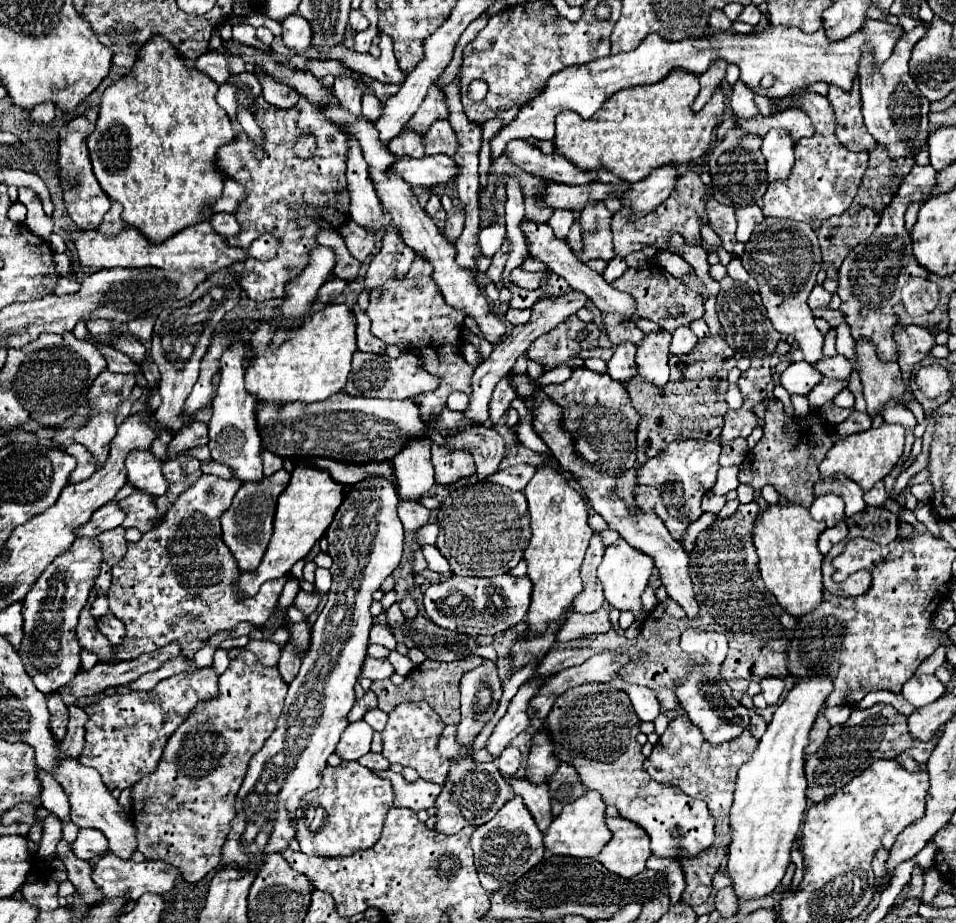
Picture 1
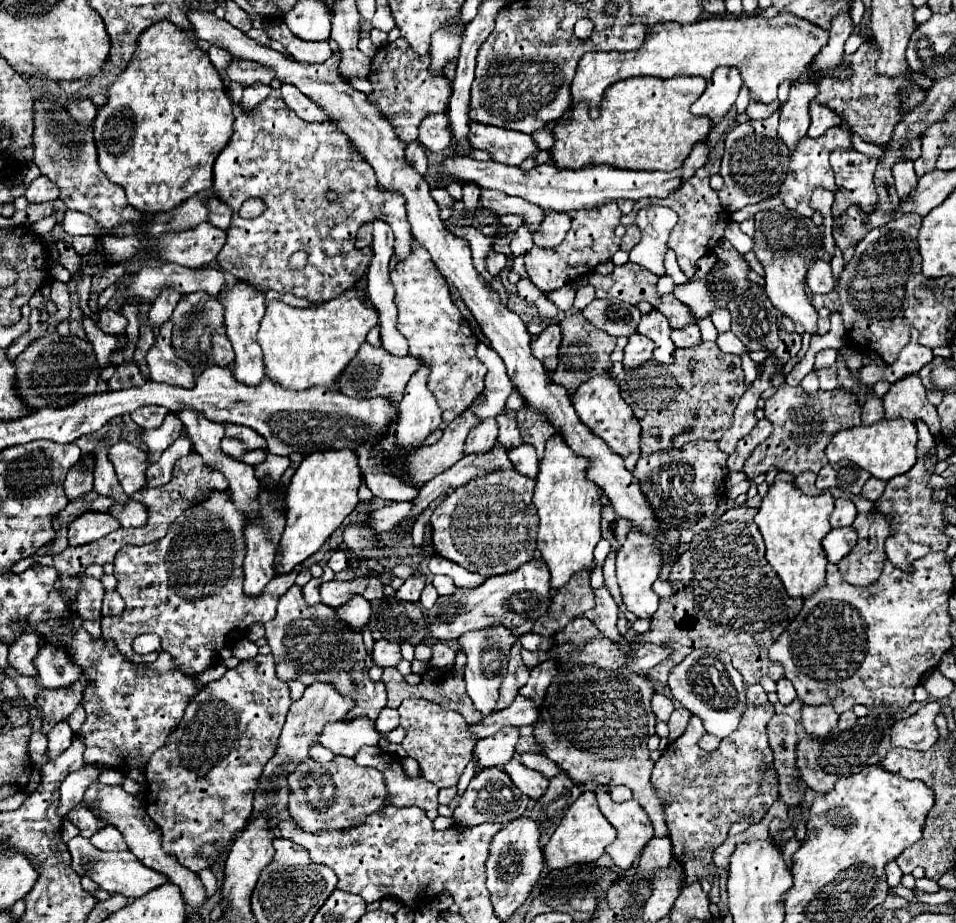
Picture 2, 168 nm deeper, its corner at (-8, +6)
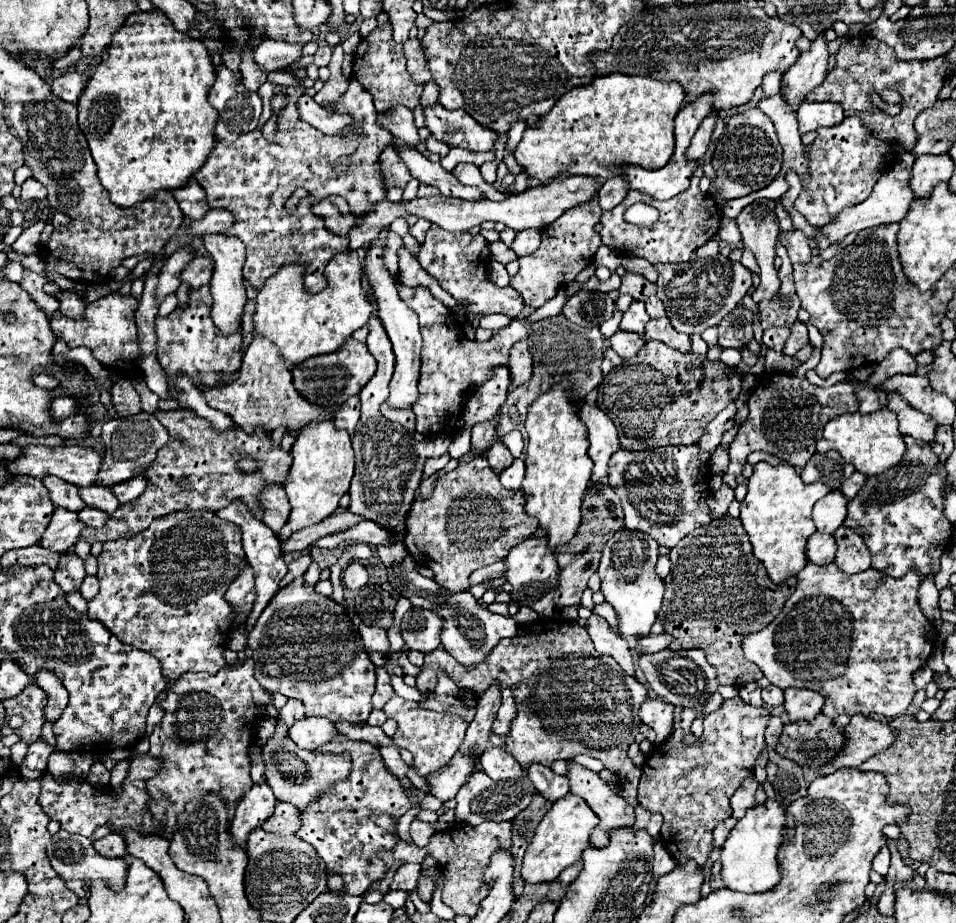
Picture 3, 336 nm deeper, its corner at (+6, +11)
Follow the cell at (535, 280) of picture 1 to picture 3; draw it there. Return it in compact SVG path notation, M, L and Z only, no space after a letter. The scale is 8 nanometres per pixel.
M593 198L587 204L567 210L561 218L557 218L553 224L541 230L541 246L531 256L519 258L521 268L511 278L511 288L515 288L523 296L525 304L529 304L531 308L541 308L559 292L563 284L571 284L577 278L577 274L593 260L597 248L601 246L601 238L593 230L599 218L601 206L597 198Z

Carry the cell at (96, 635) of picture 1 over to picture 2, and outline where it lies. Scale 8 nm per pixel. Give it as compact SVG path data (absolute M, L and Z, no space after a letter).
M83 575L83 587L77 593L77 615L83 621L101 621L101 603L105 589L101 581Z

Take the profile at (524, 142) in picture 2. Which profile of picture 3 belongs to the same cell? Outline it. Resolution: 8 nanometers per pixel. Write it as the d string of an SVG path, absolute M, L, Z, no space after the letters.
M441 104L425 106L425 128L453 148L469 148L473 152L487 152L495 146L497 134L477 124L465 110L447 110Z

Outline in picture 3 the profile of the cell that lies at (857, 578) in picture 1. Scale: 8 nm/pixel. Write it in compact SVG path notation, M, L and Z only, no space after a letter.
M841 526L833 536L837 540L835 564L845 574L857 574L857 572L871 568L871 554L869 554L863 538L855 530Z

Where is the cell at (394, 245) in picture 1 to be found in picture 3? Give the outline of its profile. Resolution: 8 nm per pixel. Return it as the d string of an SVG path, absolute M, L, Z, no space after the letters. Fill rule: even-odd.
M351 78L349 88L339 98L335 110L355 118L353 132L347 132L345 136L323 136L317 128L299 120L297 100L304 94L304 90L303 86L295 84L283 88L283 92L289 94L289 104L279 112L277 136L269 142L263 138L261 128L273 116L269 102L275 92L281 92L281 88L271 82L265 82L259 88L259 96L263 100L259 126L229 146L217 142L193 178L205 190L207 204L211 208L225 208L235 214L237 220L227 230L227 234L241 238L247 246L247 260L243 270L251 286L261 288L265 280L273 276L283 264L293 262L305 264L309 268L305 274L305 288L309 292L321 292L327 284L323 278L325 266L337 252L345 252L349 248L349 240L329 232L323 220L311 214L311 204L337 194L347 200L353 216L361 218L373 204L383 200L387 192L381 182L377 158L383 148L391 144L393 136L389 136L385 128L377 126L373 96L369 96L369 92L365 92L365 88L361 88L361 84ZM297 188L305 188L308 195L299 202L295 214L287 214L285 200Z

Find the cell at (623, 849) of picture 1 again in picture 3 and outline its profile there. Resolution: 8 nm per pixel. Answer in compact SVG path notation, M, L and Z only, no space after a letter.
M567 760L567 774L565 776L569 778L571 792L577 794L577 796L581 796L589 804L589 808L597 814L597 818L599 818L597 828L591 832L591 844L595 848L603 848L603 846L609 844L609 836L607 836L609 830L613 830L613 828L631 828L633 826L633 822L635 822L635 810L623 800L623 796L619 796L617 792L613 792L609 788L609 784L599 778L599 774L595 774L595 772L583 768L583 766L579 766L573 760Z

